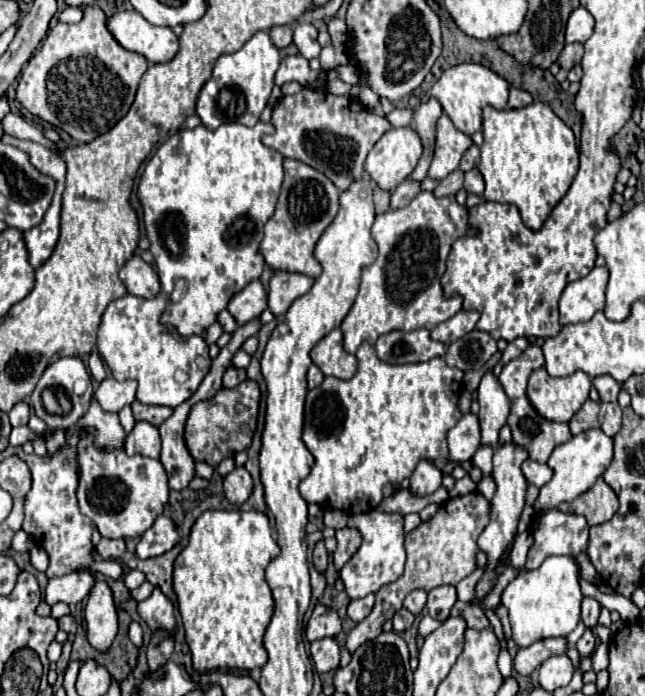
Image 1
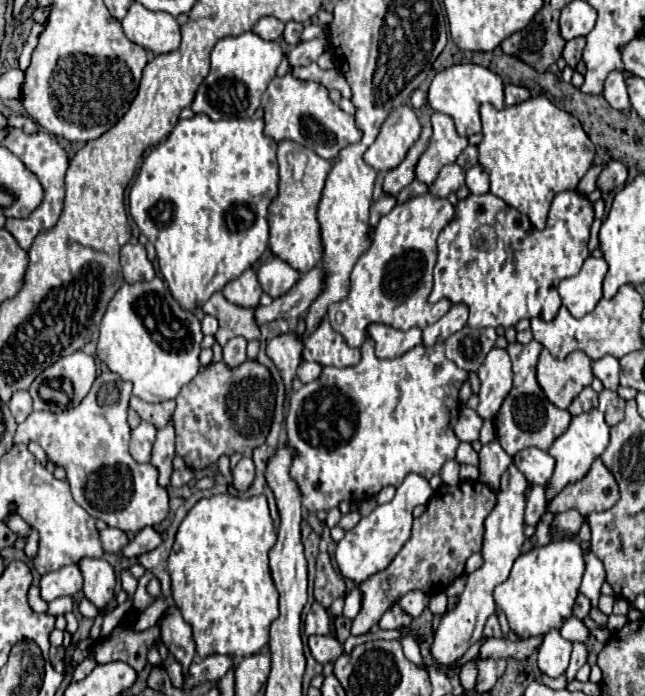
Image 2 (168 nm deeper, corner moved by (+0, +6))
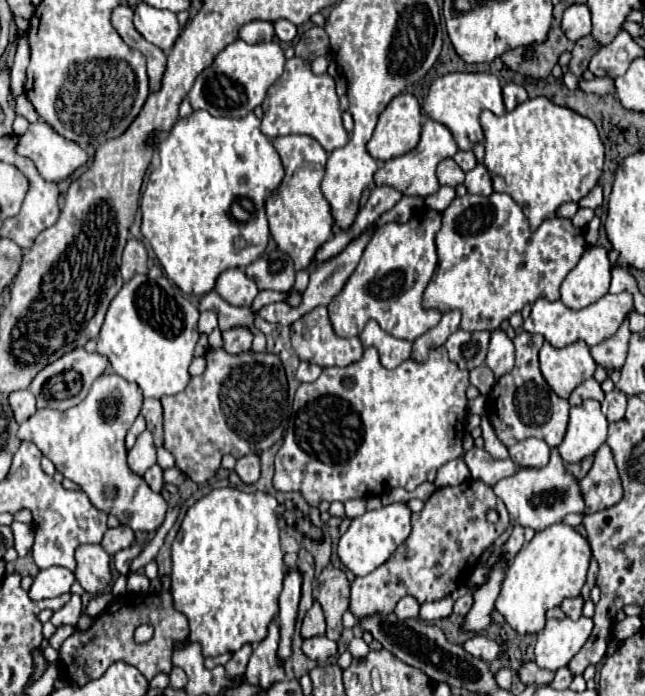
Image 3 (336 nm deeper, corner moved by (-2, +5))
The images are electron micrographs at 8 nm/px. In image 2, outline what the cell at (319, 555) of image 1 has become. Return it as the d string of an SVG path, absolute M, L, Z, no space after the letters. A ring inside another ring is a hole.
M323 550L317 558L317 576L315 576L315 600L323 606L329 608L335 598L343 598L347 592L345 580L335 572L331 566L329 554Z

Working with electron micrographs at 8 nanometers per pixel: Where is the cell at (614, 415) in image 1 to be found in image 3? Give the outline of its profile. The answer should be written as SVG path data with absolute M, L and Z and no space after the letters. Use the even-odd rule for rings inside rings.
M613 389L611 393L607 393L603 403L607 421L621 421L625 415L625 405L627 405L627 397L619 389Z

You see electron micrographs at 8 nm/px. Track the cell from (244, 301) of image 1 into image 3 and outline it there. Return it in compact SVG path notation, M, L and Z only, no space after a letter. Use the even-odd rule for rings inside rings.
M227 269L219 275L215 291L231 305L251 307L259 289L253 279L249 279L241 269Z

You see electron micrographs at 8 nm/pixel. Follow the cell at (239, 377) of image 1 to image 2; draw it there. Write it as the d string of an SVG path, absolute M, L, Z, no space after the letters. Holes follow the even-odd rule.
M243 336L231 338L223 346L223 360L231 364L231 368L237 368L239 364L243 364L243 360L247 360L247 340Z

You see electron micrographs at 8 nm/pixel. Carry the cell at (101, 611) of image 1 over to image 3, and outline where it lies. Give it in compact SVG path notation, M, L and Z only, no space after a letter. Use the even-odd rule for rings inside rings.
M79 545L75 551L75 559L75 577L81 583L81 587L91 595L105 591L105 587L111 583L111 559L103 551L103 547Z

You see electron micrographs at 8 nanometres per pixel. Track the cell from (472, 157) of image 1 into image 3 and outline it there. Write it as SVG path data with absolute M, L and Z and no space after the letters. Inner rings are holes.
M457 151L453 159L455 159L455 163L457 163L465 173L471 171L471 169L477 165L477 159L475 159L473 151Z

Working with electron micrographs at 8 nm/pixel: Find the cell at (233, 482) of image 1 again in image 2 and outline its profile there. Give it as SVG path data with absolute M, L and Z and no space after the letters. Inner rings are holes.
M243 456L233 470L233 486L245 492L253 484L253 480L255 480L255 464L251 456Z

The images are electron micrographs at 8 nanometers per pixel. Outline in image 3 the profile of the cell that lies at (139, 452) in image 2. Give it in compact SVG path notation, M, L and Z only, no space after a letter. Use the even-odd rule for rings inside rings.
M145 429L139 437L133 449L127 453L127 463L133 473L143 475L151 465L155 465L155 445L153 445L153 433Z

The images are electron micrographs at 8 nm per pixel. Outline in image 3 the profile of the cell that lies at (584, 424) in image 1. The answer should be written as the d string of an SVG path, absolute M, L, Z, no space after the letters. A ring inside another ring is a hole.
M587 379L585 383L581 383L569 397L569 405L577 407L587 399L595 399L595 401L603 401L603 391L599 387L599 383L595 379Z

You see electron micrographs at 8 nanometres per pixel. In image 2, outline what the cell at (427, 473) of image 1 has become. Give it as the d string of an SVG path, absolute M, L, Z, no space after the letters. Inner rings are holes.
M409 474L403 484L397 488L397 494L391 502L377 506L369 516L361 518L359 524L349 530L343 540L337 544L335 560L339 564L339 570L345 578L351 578L355 584L361 584L367 580L367 576L381 572L391 564L391 560L397 556L401 546L411 536L411 524L413 524L413 508L419 504L427 504L427 500L433 496L433 490L429 486L429 480L421 478L419 474Z

